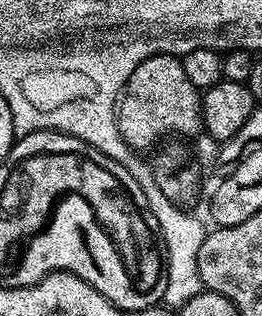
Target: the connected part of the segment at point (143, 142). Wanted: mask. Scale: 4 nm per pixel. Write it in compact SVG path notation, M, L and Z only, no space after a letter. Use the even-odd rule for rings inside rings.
M152 55L126 81L116 109L116 124L122 137L133 149L151 148L161 137L175 133L180 137L192 137L201 130L201 92L190 85L183 62L174 55Z

